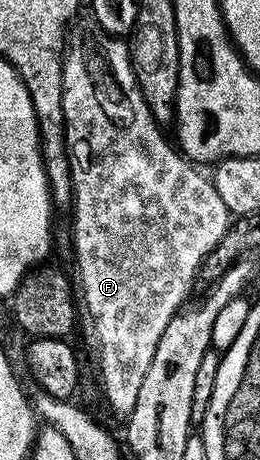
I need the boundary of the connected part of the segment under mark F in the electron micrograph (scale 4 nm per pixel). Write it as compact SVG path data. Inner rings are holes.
M80 17L78 21L70 27L67 35L67 44L63 51L63 111L65 112L65 136L67 137L67 155L69 156L69 168L71 169L71 183L73 184L73 211L75 210L75 219L71 222L71 246L75 249L75 274L77 279L77 294L81 299L81 306L87 309L87 318L91 321L91 334L95 337L95 346L99 349L99 382L103 385L103 394L107 397L107 402L111 405L111 410L115 414L123 414L129 416L133 412L133 408L137 404L137 392L141 392L141 380L145 380L145 372L149 372L149 364L153 364L153 352L157 352L157 344L161 340L161 332L165 332L165 328L169 324L169 320L173 320L173 316L178 314L184 302L187 293L191 290L191 284L195 284L199 272L200 264L205 260L205 256L209 256L209 252L213 252L213 248L217 248L217 244L221 240L221 236L225 236L229 225L229 212L225 208L221 196L217 196L217 188L211 183L210 177L205 173L202 174L200 167L196 163L188 160L174 145L167 143L167 138L159 123L153 120L153 116L149 112L149 108L145 104L145 96L141 96L141 88L135 79L133 72L133 64L131 63L131 52L128 43L122 37L105 32L105 28L98 26L94 17Z

